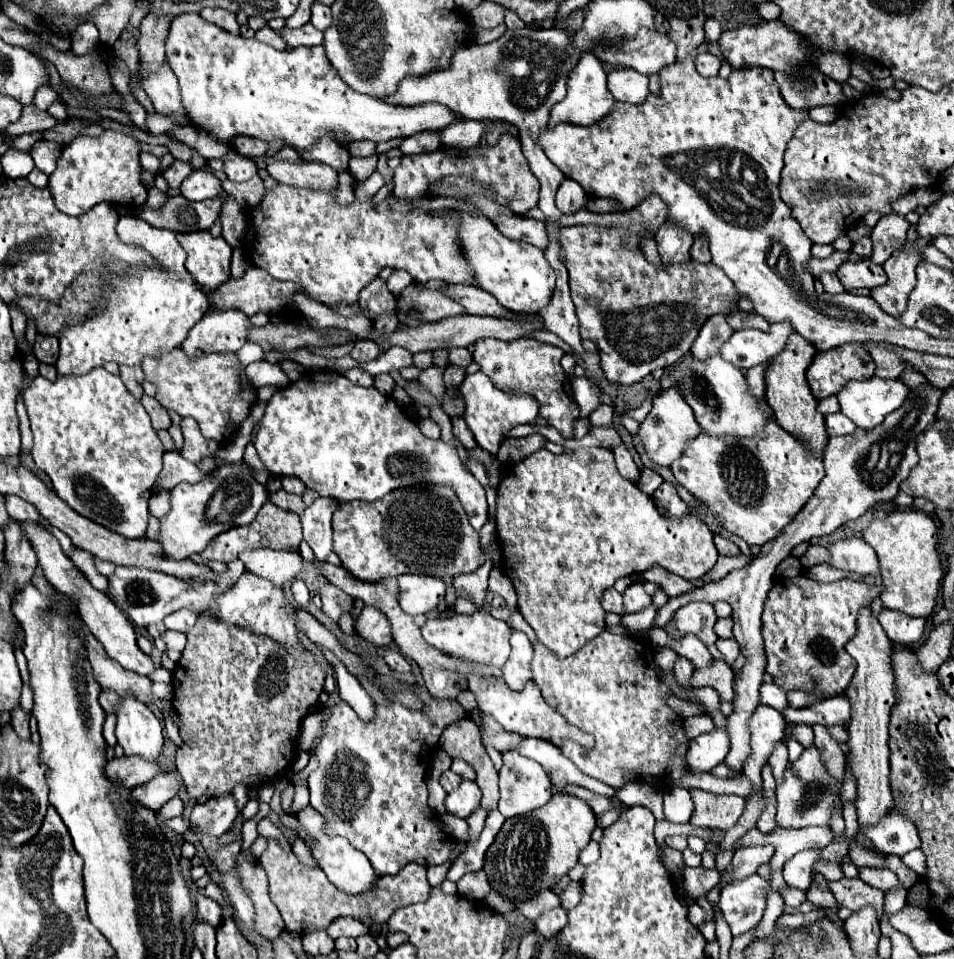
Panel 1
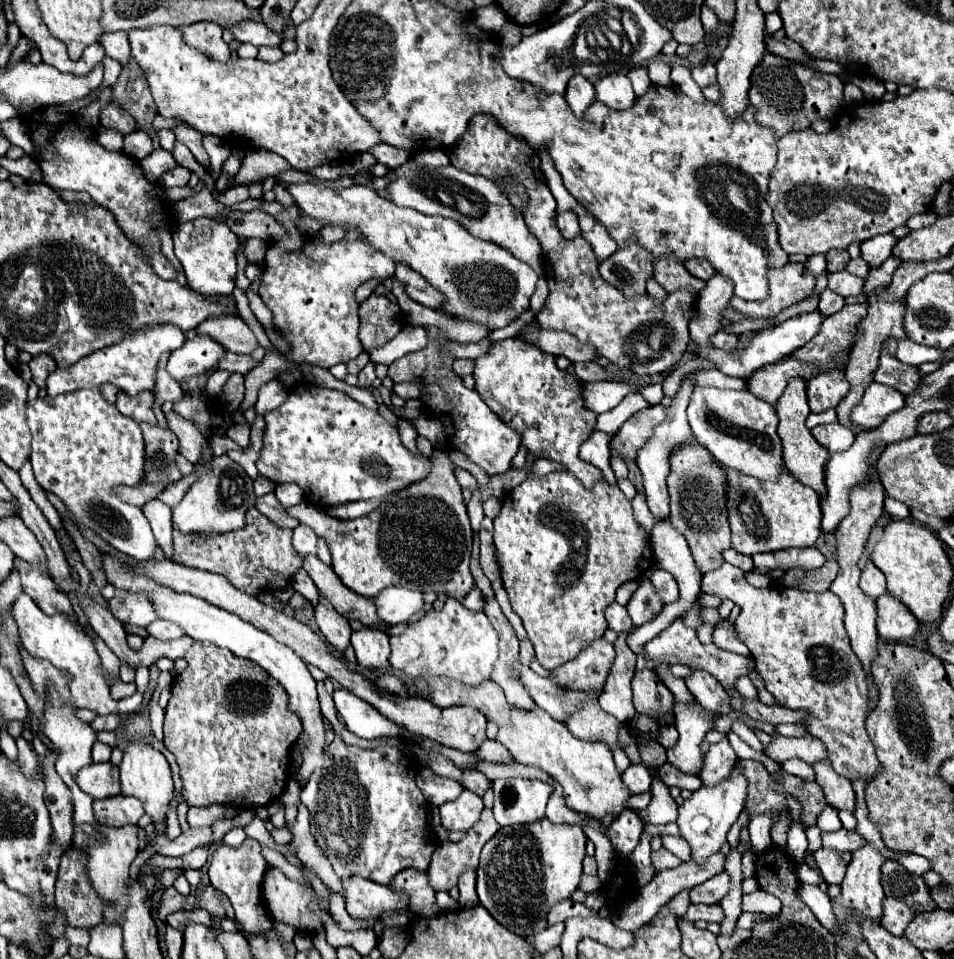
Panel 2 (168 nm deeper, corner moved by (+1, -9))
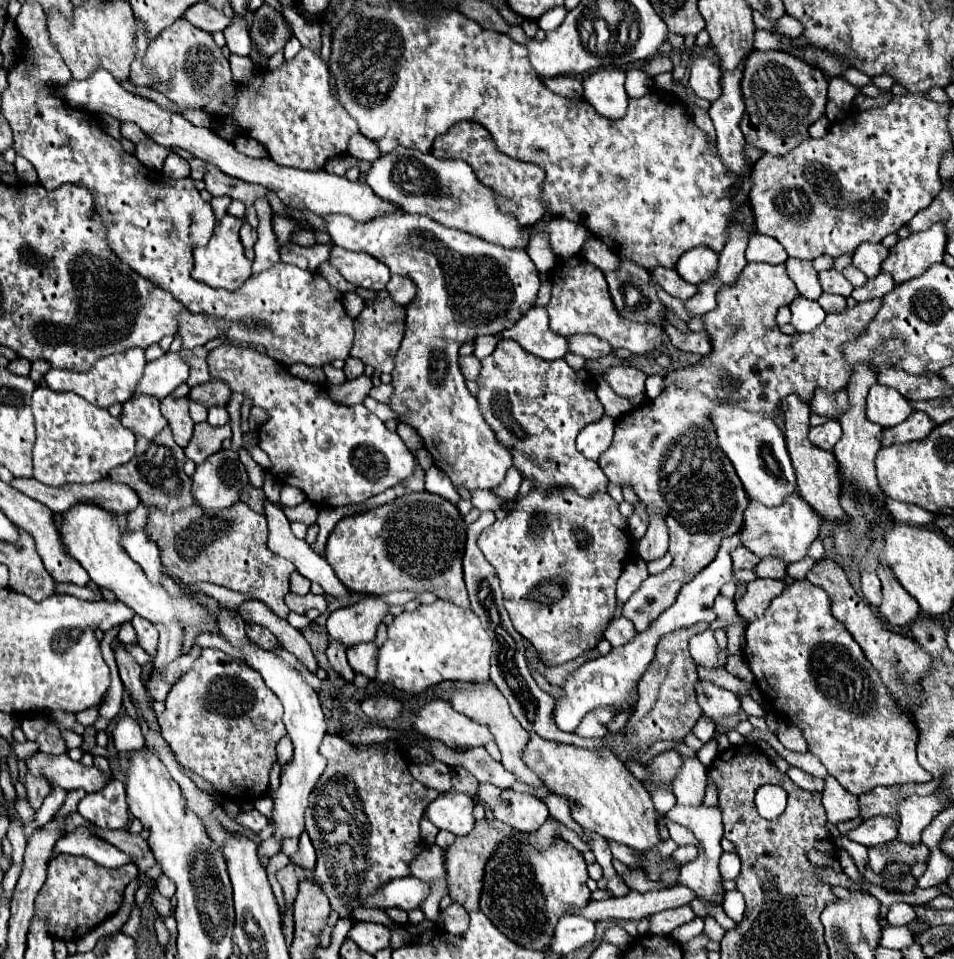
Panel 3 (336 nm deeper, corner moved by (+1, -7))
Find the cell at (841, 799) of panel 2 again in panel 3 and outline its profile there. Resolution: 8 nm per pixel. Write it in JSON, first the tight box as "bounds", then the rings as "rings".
{"bounds":[822,776,858,824],"rings":[[[826,776],[822,796],[824,796],[822,804],[832,824],[838,824],[842,820],[852,820],[858,816],[858,796],[850,794],[836,778]]]}

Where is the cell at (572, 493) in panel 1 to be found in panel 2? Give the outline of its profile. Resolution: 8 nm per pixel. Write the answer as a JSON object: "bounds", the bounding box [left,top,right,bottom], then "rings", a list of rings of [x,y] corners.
{"bounds":[494,470,654,670],"rings":[[[562,470],[562,472],[550,472],[544,478],[528,478],[524,480],[524,484],[520,484],[518,488],[514,488],[514,492],[510,494],[512,504],[502,504],[502,512],[498,514],[498,518],[494,518],[494,548],[496,548],[496,562],[500,568],[500,578],[504,584],[504,590],[508,592],[508,600],[512,604],[512,610],[522,618],[524,628],[528,632],[530,642],[534,644],[536,650],[536,658],[538,662],[546,668],[546,670],[556,670],[562,664],[566,664],[568,660],[576,658],[586,644],[590,646],[596,638],[600,638],[606,632],[606,618],[604,618],[604,610],[614,602],[614,594],[616,588],[628,580],[638,580],[644,576],[644,572],[652,566],[654,558],[652,558],[652,548],[650,548],[650,540],[648,536],[642,532],[642,528],[638,526],[638,522],[632,516],[632,506],[630,500],[624,498],[622,490],[612,488],[610,484],[606,484],[606,480],[600,480],[598,484],[594,484],[592,490],[586,490],[584,484],[570,472]]]}

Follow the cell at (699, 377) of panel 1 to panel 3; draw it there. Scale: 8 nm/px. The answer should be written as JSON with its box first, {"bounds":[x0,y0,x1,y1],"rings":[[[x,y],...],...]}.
{"bounds":[710,402,796,506],"rings":[[[722,402],[710,412],[710,420],[718,434],[718,446],[730,458],[750,498],[756,498],[766,506],[778,506],[790,490],[796,490],[796,476],[786,452],[784,436],[772,418],[766,418],[764,414],[750,414],[732,402]]]}

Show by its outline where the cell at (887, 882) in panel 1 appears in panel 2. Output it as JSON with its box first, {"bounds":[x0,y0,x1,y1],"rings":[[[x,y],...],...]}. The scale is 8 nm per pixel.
{"bounds":[882,898,914,936],"rings":[[[886,898],[886,900],[884,900],[882,926],[884,926],[890,934],[902,936],[912,918],[914,918],[914,912],[910,912],[910,908],[906,908],[906,904],[902,904],[900,900],[896,900],[896,898]]]}

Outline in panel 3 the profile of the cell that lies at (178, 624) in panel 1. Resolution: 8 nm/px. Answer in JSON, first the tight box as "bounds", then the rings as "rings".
{"bounds":[132,616,158,654],"rings":[[[134,616],[132,618],[132,626],[138,634],[138,646],[142,646],[148,654],[156,654],[156,646],[158,646],[158,630],[152,622],[140,618],[140,616]]]}

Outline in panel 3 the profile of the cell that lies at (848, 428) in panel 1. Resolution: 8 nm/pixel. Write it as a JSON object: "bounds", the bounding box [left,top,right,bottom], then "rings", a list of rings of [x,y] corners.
{"bounds":[810,420,842,450],"rings":[[[836,420],[810,428],[810,442],[822,450],[832,450],[834,444],[840,440],[840,436],[842,436],[842,428]]]}

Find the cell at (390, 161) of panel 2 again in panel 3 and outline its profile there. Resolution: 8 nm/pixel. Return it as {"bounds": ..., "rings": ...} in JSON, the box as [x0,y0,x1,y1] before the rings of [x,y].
{"bounds":[348,134,382,162],"rings":[[[354,134],[350,138],[350,146],[348,146],[348,154],[354,156],[354,158],[360,158],[360,160],[368,160],[368,162],[374,162],[376,158],[382,156],[380,148],[376,142],[364,138],[362,134]]]}

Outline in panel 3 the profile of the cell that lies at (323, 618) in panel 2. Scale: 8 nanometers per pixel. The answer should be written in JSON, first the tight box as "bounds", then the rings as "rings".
{"bounds":[326,642,354,682],"rings":[[[330,642],[328,644],[328,650],[326,650],[326,656],[328,656],[330,664],[336,668],[336,672],[344,680],[348,680],[348,682],[354,680],[354,672],[352,672],[352,668],[348,664],[348,658],[346,658],[346,646],[342,646],[338,642]]]}

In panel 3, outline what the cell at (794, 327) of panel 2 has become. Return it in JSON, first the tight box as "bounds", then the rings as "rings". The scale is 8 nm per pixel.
{"bounds":[790,296,826,334],"rings":[[[798,296],[798,298],[790,304],[790,310],[792,310],[792,320],[790,320],[790,324],[796,328],[798,334],[814,330],[814,328],[826,318],[826,312],[822,310],[822,306],[820,306],[818,302],[806,300],[806,298],[802,298],[802,296]]]}

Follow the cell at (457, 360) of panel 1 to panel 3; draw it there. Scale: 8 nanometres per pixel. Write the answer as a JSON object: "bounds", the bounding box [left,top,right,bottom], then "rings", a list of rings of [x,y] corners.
{"bounds":[458,354,480,380],"rings":[[[474,354],[460,356],[458,364],[460,364],[460,370],[462,370],[466,380],[476,380],[478,378],[478,374],[480,374],[480,360]]]}

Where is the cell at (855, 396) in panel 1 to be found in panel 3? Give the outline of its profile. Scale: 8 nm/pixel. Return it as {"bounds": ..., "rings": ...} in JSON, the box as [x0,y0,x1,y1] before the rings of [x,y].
{"bounds":[866,384,914,428],"rings":[[[874,384],[868,392],[866,416],[870,418],[870,422],[880,424],[882,428],[900,424],[912,414],[912,410],[914,408],[910,406],[910,402],[890,386]]]}

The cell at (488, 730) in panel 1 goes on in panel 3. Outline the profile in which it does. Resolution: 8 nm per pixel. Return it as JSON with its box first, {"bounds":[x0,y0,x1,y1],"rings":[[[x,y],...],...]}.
{"bounds":[412,700,492,750],"rings":[[[432,700],[424,704],[412,720],[412,728],[424,738],[440,740],[454,750],[470,750],[492,740],[488,726],[458,714],[448,702]]]}

